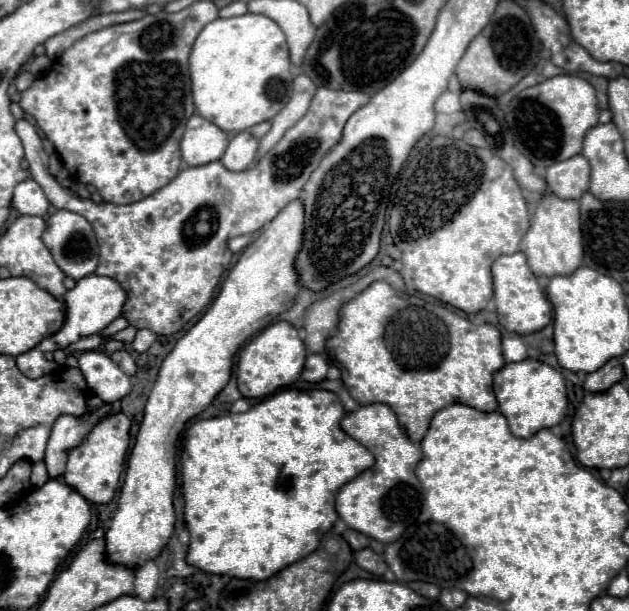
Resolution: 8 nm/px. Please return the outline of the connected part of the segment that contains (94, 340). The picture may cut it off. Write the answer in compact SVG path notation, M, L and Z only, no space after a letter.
M89 335L89 337L83 337L81 341L73 343L71 345L71 351L91 351L91 349L99 349L103 343L103 337L101 335Z

